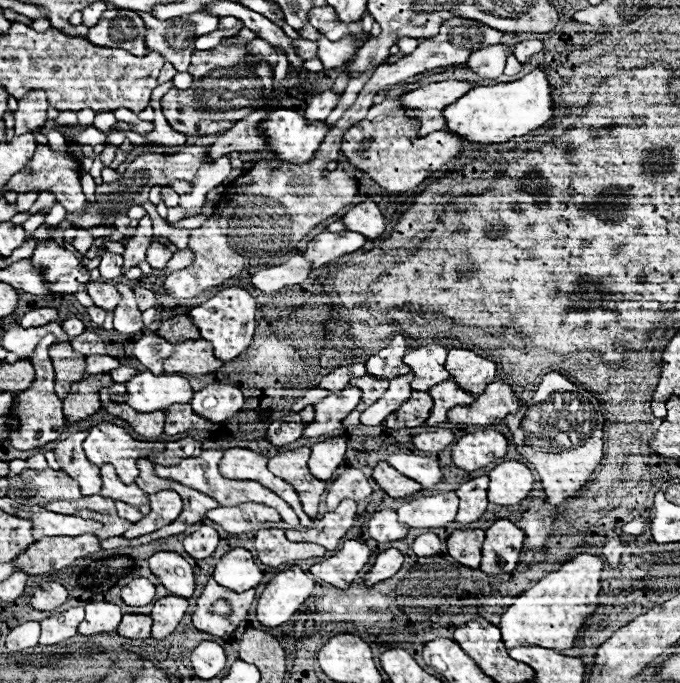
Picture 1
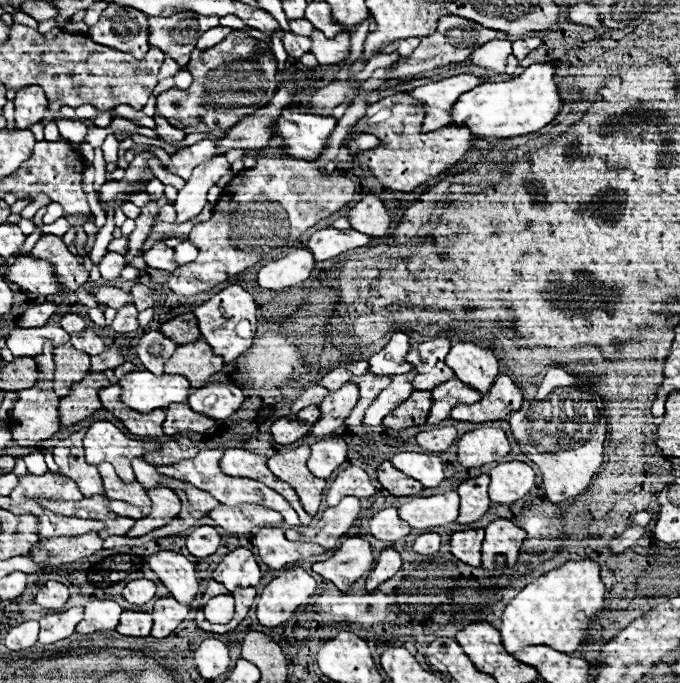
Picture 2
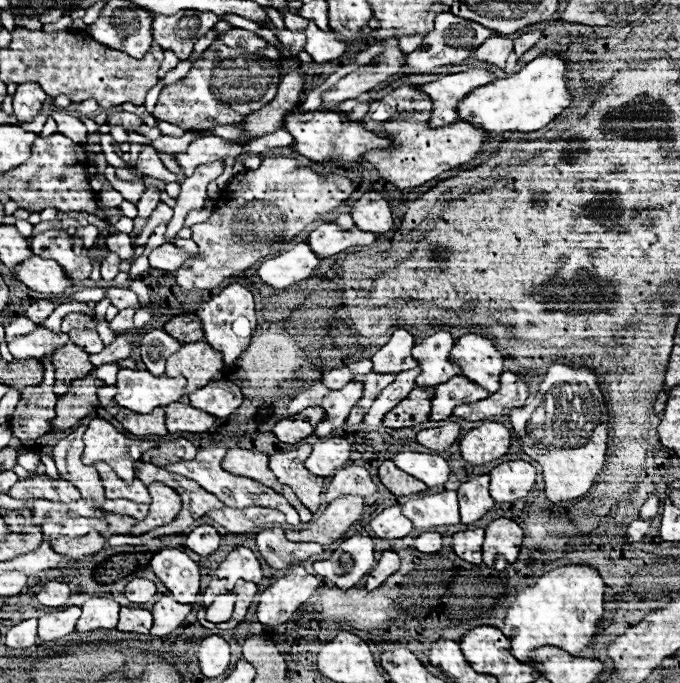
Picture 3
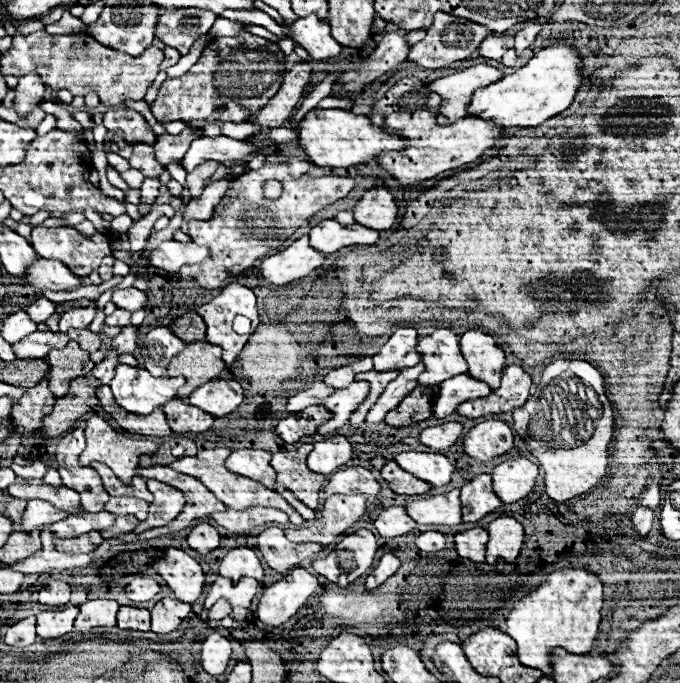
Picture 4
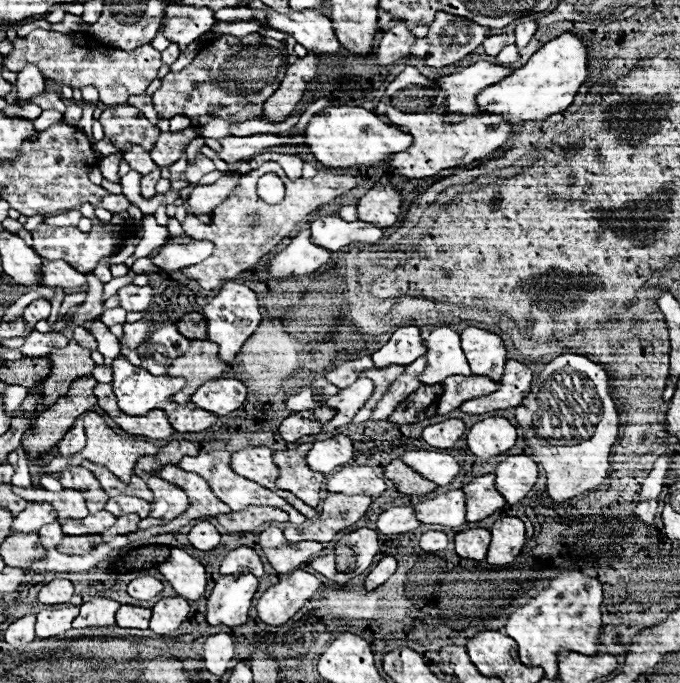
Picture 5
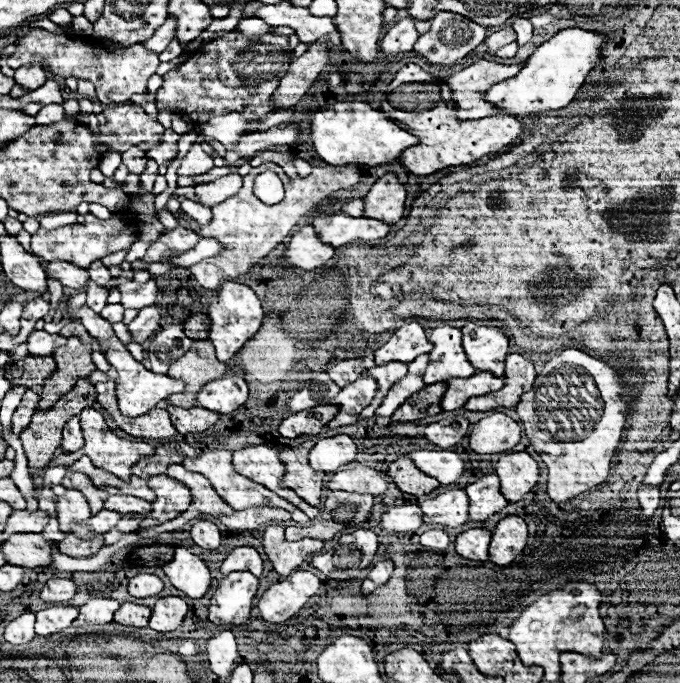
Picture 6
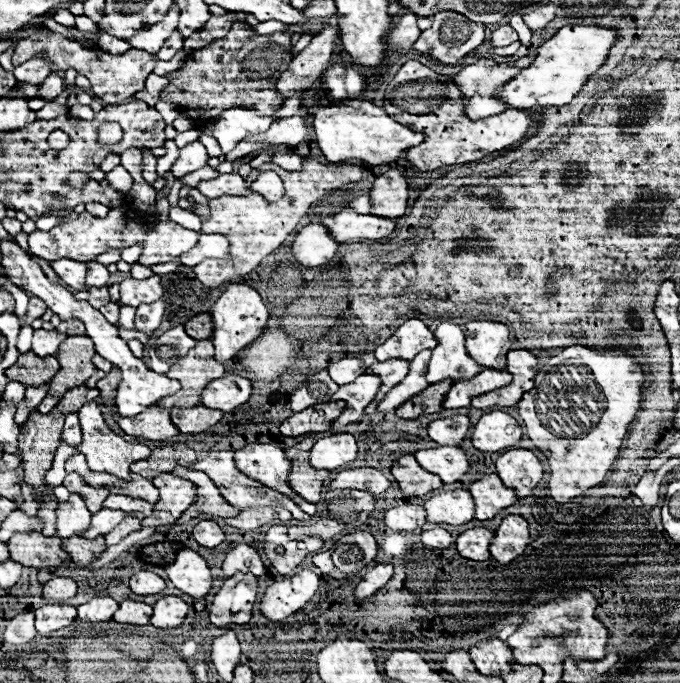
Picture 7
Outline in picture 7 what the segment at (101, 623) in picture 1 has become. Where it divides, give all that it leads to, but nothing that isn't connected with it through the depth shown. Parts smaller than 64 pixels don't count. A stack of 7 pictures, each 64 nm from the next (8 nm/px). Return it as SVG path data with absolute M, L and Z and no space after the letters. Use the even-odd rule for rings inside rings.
M96 596L86 604L78 606L80 622L110 622L112 614L118 610L118 602L110 596Z

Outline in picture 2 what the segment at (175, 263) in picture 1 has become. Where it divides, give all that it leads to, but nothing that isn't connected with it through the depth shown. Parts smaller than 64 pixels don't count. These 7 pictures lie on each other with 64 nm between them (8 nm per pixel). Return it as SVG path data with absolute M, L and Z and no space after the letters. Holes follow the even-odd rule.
M184 240L182 244L178 244L178 246L174 248L174 258L176 258L176 264L178 264L178 266L184 266L184 264L192 262L192 260L196 258L196 254L198 254L198 250L196 250L188 240Z

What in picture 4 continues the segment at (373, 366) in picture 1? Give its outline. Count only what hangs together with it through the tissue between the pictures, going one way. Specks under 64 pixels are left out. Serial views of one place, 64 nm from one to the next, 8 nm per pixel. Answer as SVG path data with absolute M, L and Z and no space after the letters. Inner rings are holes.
M398 328L390 340L380 348L378 354L374 354L374 370L388 372L388 370L402 370L412 368L420 362L418 352L418 334L414 328Z

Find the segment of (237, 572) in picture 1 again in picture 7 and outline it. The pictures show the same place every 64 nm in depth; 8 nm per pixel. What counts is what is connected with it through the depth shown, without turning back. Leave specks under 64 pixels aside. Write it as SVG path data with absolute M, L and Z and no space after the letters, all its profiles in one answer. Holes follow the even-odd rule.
M240 544L232 552L228 552L222 570L226 576L232 576L234 572L252 572L254 576L262 576L264 564L262 564L256 548L248 546L248 544Z

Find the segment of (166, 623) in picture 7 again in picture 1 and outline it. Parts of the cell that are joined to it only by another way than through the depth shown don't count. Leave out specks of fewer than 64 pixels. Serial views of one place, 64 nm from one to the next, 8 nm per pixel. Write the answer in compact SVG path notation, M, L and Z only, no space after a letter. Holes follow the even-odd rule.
M164 596L160 600L154 602L154 610L152 610L152 638L162 640L168 634L174 632L174 628L180 624L180 620L184 618L188 610L188 600L180 598L180 596Z

